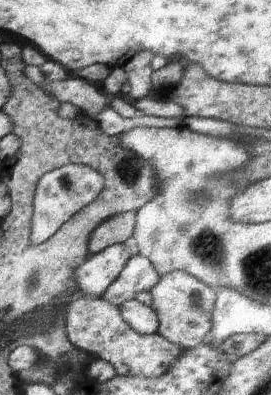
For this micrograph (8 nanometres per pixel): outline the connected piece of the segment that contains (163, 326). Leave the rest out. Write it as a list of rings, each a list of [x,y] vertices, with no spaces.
[[[173,271],[163,275],[150,288],[150,307],[157,313],[158,333],[183,350],[203,344],[205,334],[211,330],[212,312],[216,301],[216,292],[203,284],[198,278],[183,271]]]

